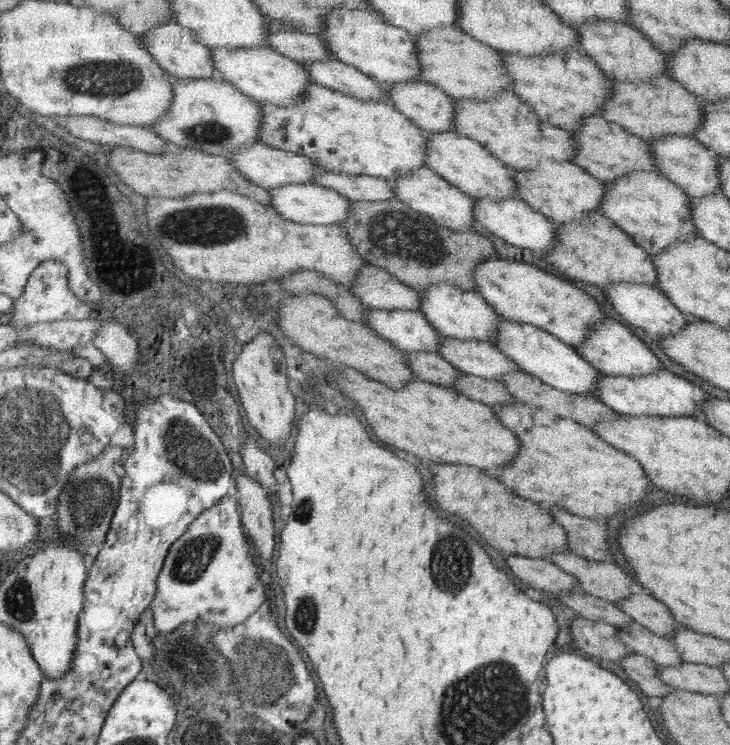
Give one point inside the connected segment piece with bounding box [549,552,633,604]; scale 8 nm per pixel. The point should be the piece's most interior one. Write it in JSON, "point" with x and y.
{"point":[604,579]}

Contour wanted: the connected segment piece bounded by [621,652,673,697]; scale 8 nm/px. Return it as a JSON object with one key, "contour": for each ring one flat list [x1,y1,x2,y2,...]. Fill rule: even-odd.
{"contour":[[635,652,630,653,621,660,621,667,640,690,649,697,661,697,673,689,658,677,657,664,648,656]]}

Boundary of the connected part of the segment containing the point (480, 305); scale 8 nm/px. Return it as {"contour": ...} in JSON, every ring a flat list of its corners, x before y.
{"contour":[[437,283,429,285,427,291,421,294,421,309,419,312,425,314,432,322,432,325,441,331,445,338,455,338,463,340,492,341,496,332,500,330,502,317,495,312,493,306,481,297,477,291,467,291,465,289,452,286,451,283]]}

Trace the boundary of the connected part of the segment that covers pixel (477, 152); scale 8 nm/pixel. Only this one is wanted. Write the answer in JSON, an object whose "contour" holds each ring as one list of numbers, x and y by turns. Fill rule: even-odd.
{"contour":[[428,133,428,166,446,178,453,186,459,187,474,198,514,198,518,192,516,169,496,157,486,145,477,139,465,137,461,133]]}

